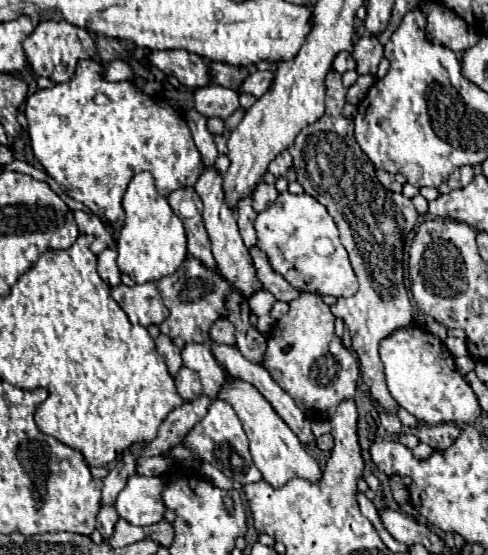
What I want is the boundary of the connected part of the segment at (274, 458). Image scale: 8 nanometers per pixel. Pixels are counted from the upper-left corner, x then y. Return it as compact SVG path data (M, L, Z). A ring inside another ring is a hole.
M227 376L227 384L221 386L217 398L229 402L233 406L233 410L237 412L237 416L241 418L243 430L249 438L249 448L251 448L253 462L271 486L283 486L289 478L295 478L295 476L307 478L311 482L317 482L317 478L321 478L321 470L319 470L317 462L307 454L307 450L303 448L299 438L277 416L277 412L271 408L271 404L263 398L263 394L255 386Z

